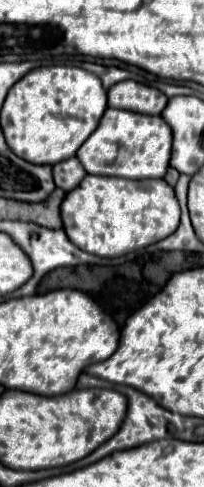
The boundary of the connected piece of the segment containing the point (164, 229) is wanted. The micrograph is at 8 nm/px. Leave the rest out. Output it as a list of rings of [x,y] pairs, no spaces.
[[[87,175],[79,187],[65,195],[61,203],[61,219],[67,237],[79,249],[99,257],[119,257],[175,233],[179,225],[179,203],[173,187],[163,179],[131,181]]]

